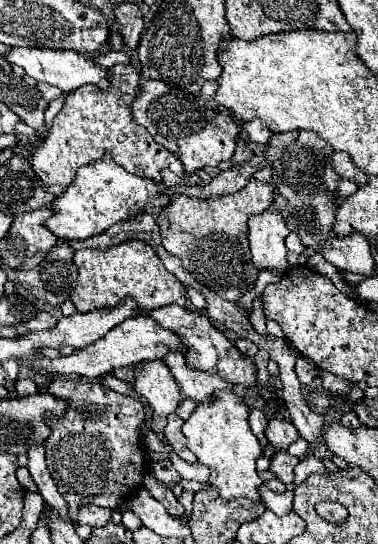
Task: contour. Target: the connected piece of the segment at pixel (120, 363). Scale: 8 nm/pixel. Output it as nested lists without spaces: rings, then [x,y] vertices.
[[[138,315],[122,321],[120,325],[112,327],[106,337],[100,341],[74,351],[72,355],[64,355],[60,359],[48,359],[48,357],[34,357],[32,359],[32,369],[44,371],[44,373],[58,373],[58,375],[80,375],[80,377],[100,377],[106,373],[112,373],[118,367],[128,367],[136,365],[140,361],[150,361],[150,359],[162,359],[168,351],[180,351],[184,353],[186,347],[182,347],[180,337],[172,331],[166,331],[156,325],[154,319],[148,315]]]

